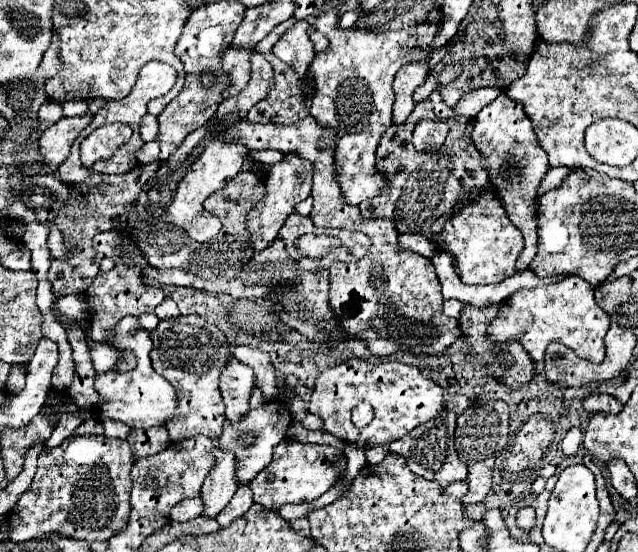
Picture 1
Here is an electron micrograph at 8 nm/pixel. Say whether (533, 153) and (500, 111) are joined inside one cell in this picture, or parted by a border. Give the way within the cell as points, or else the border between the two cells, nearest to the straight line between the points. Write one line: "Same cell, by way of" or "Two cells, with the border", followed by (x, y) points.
Same cell, by way of (527, 143), (514, 128)

